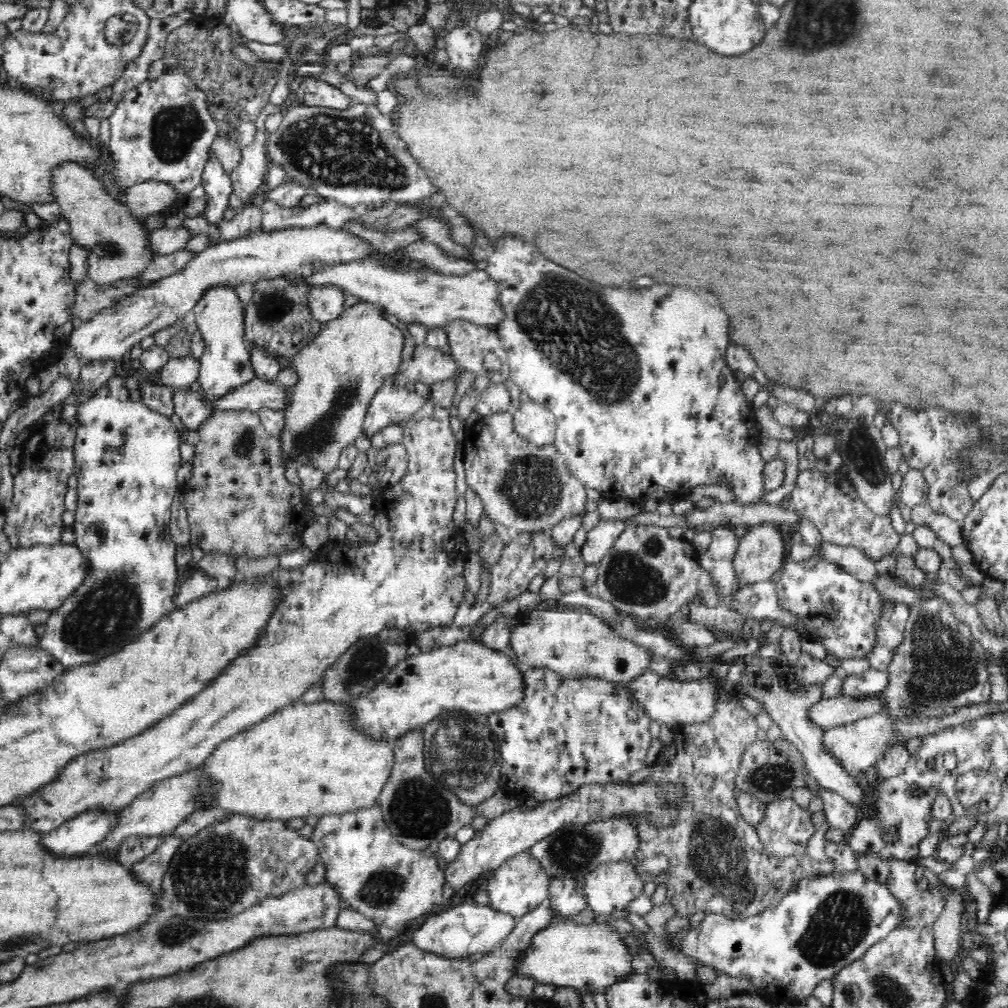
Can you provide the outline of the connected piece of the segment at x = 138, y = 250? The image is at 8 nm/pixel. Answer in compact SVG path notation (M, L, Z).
M69 160L60 162L50 170L50 189L61 214L69 222L73 242L92 248L87 274L94 282L108 285L120 278L136 277L148 266L153 259L148 251L149 234L130 209L107 194L100 180L94 177L94 169Z

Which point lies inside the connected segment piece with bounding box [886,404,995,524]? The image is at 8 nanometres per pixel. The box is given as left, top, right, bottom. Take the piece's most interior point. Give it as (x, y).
(929, 441)

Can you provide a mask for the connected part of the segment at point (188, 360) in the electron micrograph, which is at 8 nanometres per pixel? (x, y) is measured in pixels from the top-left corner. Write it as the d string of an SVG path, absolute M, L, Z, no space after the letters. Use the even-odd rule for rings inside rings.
M188 355L181 359L169 358L168 362L156 372L155 382L179 388L189 388L191 384L198 381L200 361Z

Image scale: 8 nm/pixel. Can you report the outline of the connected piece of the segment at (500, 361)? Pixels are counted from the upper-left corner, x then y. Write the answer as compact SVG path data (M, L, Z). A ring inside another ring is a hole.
M454 320L444 327L448 339L447 352L461 369L486 376L487 372L503 372L507 359L501 340L480 338L480 325L467 320Z

